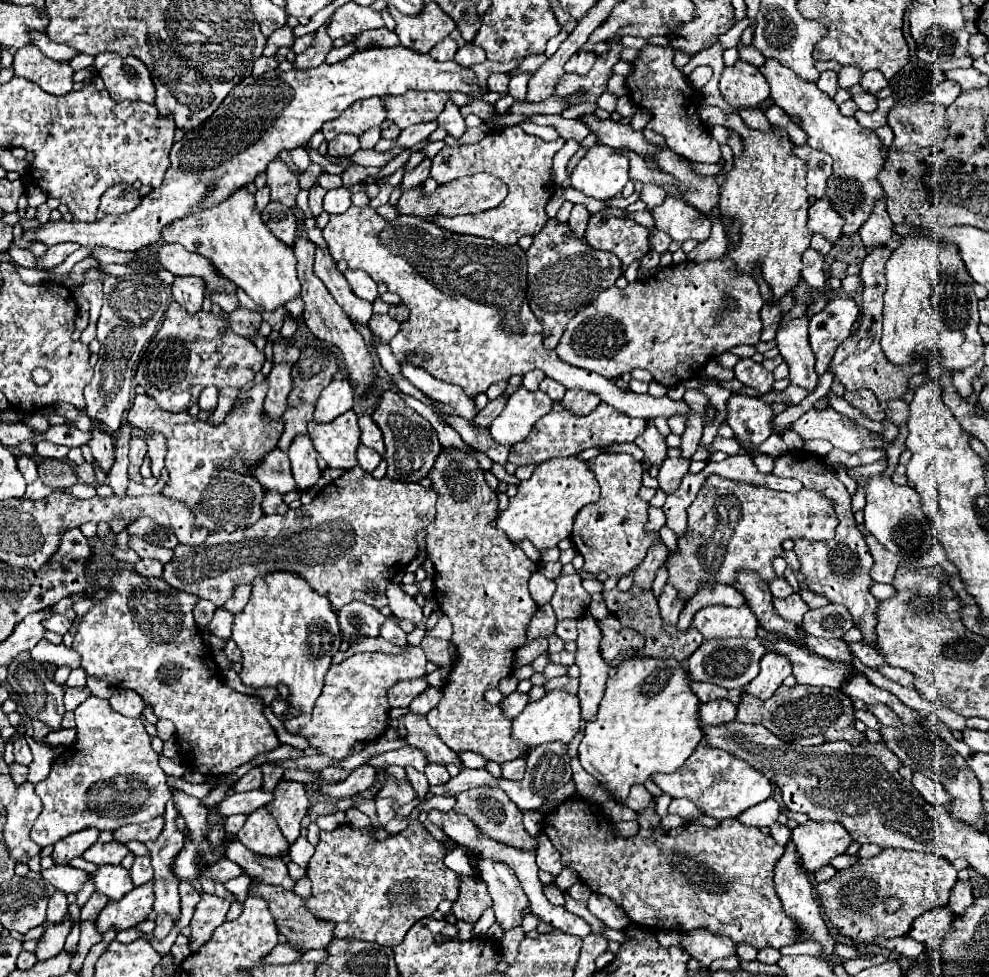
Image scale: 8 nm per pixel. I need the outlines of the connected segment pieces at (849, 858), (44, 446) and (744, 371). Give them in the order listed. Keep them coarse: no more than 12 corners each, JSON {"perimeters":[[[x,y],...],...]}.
{"perimeters":[[[838,855],[832,867],[846,869],[860,861],[858,855]],[[36,443],[36,453],[46,459],[66,459],[68,447]],[[752,359],[734,365],[738,381],[760,393],[772,389],[770,371]]]}

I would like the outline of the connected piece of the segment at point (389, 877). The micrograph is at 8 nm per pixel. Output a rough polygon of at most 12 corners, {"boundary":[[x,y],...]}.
{"boundary":[[420,821],[320,831],[304,905],[334,937],[396,947],[456,901]]}

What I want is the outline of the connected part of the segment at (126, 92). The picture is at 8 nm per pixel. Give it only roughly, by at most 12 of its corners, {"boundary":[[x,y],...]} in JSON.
{"boundary":[[94,57],[112,99],[154,103],[152,75],[140,59]]}

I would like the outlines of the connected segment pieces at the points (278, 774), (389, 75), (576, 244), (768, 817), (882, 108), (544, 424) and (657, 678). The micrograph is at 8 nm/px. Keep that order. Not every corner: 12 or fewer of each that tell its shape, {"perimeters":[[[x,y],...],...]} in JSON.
{"perimeters":[[[262,763],[264,785],[262,789],[272,793],[282,779],[284,769],[274,763]],[[404,45],[240,81],[174,143],[128,215],[48,221],[12,245],[138,251],[254,183],[354,101],[482,95]],[[550,219],[526,251],[528,303],[554,349],[566,323],[620,277]],[[766,799],[746,809],[738,821],[770,827],[778,821],[780,805]],[[894,97],[878,99],[876,111],[854,113],[862,127],[874,129],[886,125],[886,115]],[[600,403],[550,411],[510,447],[514,465],[634,441],[646,419]],[[632,657],[578,747],[624,803],[702,739],[674,659]]]}

